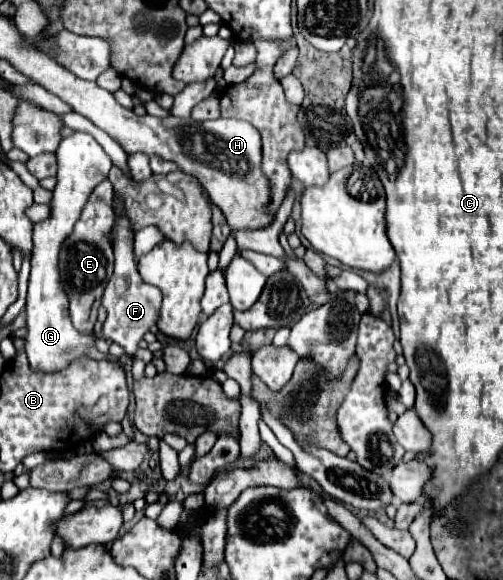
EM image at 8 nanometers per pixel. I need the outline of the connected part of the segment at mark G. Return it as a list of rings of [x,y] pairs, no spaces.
[[[74,131],[66,139],[60,141],[56,151],[58,173],[56,173],[56,189],[54,199],[50,203],[52,215],[50,219],[34,225],[34,253],[32,253],[32,271],[28,281],[28,301],[26,301],[26,355],[30,361],[30,369],[36,373],[58,373],[64,371],[76,359],[102,359],[104,355],[96,349],[96,339],[92,335],[84,335],[74,329],[68,315],[68,299],[60,285],[58,275],[58,251],[62,241],[70,235],[74,223],[82,207],[86,205],[90,191],[108,177],[112,167],[110,157],[96,143],[96,139],[84,131]]]

